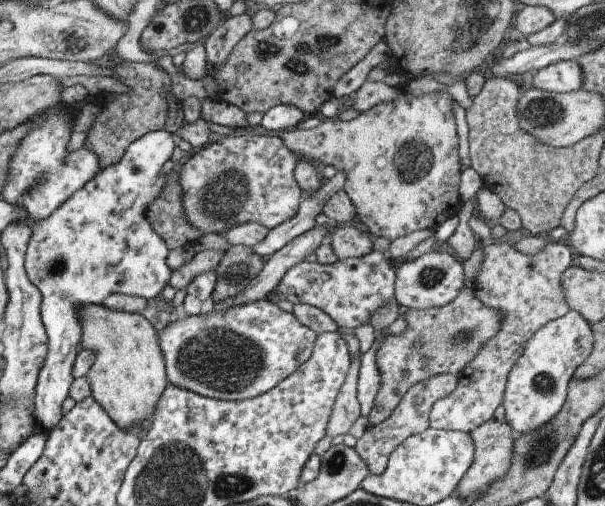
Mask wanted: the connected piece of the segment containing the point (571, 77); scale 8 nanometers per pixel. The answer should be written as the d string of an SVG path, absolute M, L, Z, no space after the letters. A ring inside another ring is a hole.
M560 60L536 71L532 86L557 93L581 89L583 70L578 61Z

